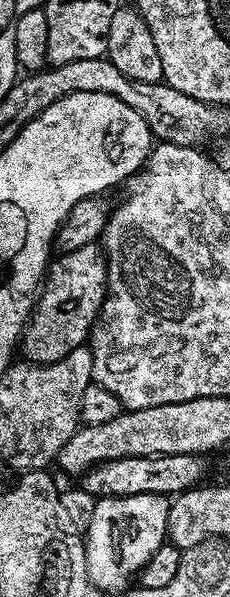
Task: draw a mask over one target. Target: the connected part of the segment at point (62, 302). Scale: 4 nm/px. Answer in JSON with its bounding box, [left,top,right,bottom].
[20,245,107,364]

